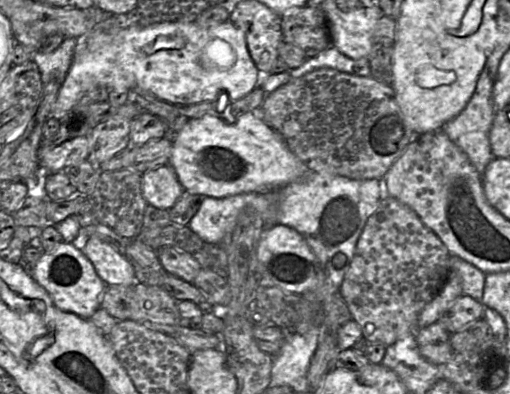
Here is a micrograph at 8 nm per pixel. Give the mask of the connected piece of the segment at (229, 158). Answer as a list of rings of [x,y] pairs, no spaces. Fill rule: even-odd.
[[[248,112],[228,123],[213,115],[190,119],[172,138],[173,148],[169,165],[175,170],[184,190],[200,196],[224,198],[228,196],[279,190],[304,177],[308,167],[286,145],[284,138],[263,119]]]

